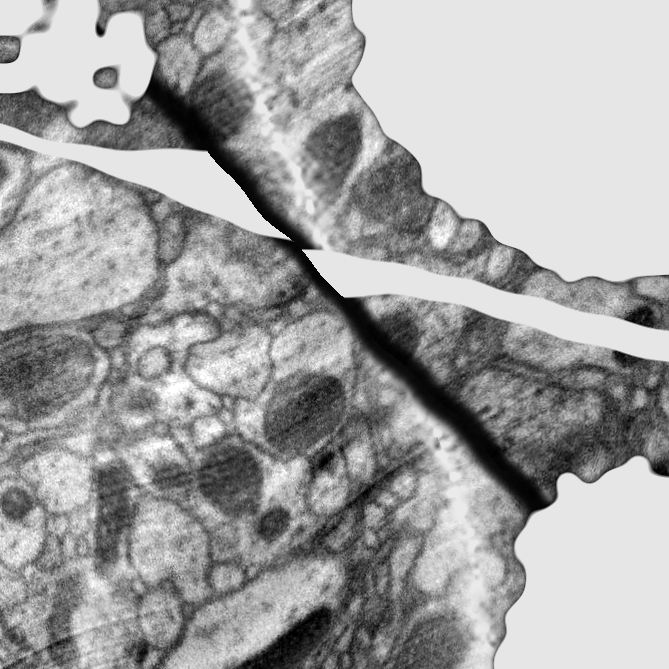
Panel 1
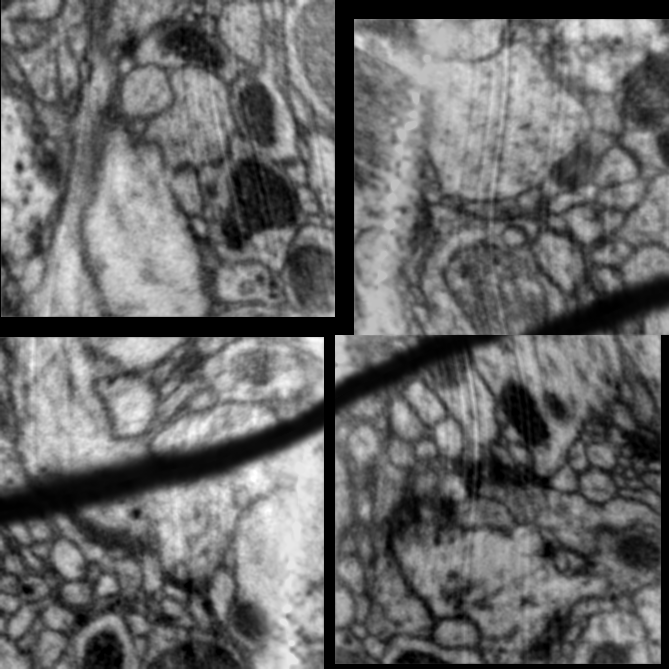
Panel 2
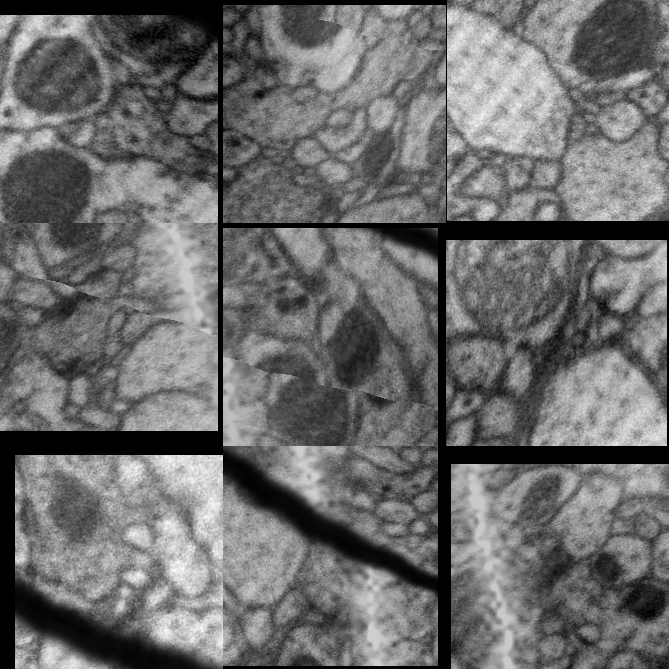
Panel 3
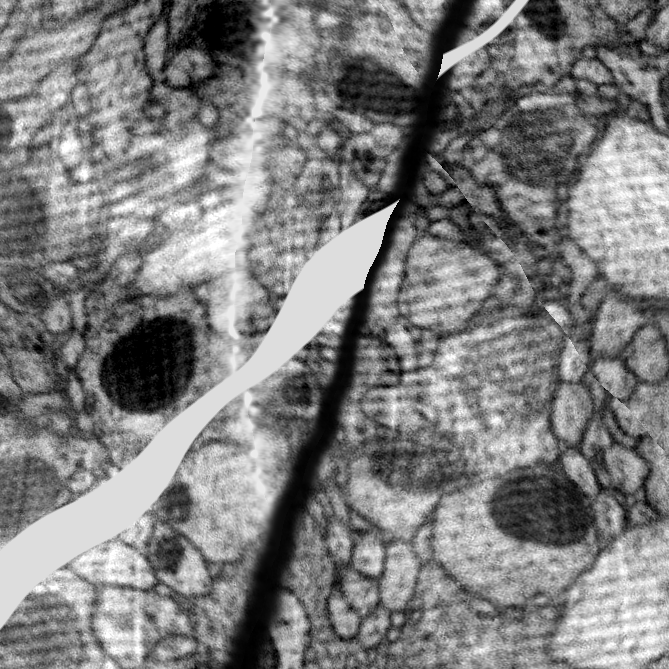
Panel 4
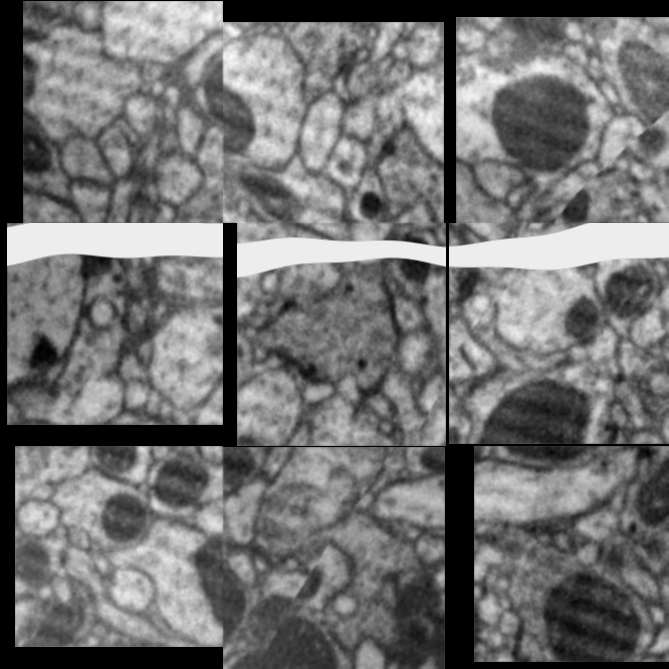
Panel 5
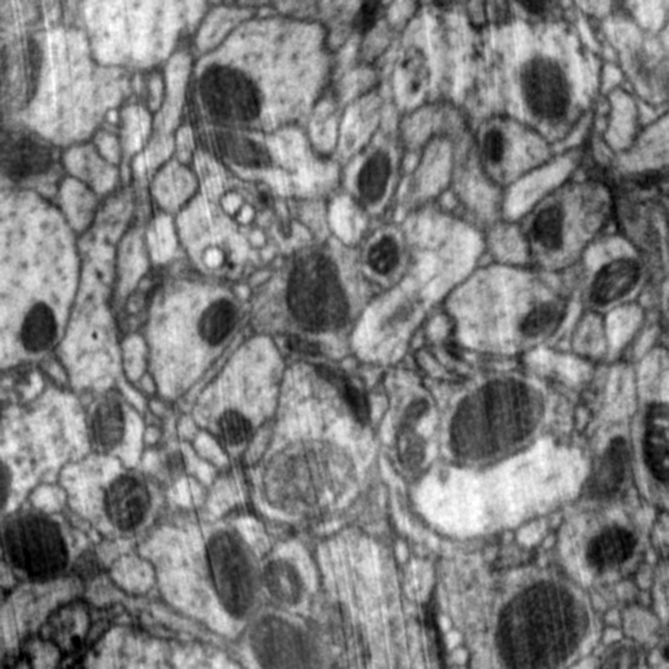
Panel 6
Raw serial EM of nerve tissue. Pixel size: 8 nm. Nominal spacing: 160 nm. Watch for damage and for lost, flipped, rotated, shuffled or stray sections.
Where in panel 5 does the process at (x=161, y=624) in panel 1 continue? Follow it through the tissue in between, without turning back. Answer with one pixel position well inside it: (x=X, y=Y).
(x=131, y=590)

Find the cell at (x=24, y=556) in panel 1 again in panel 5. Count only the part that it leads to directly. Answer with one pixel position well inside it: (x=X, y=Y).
(x=38, y=518)

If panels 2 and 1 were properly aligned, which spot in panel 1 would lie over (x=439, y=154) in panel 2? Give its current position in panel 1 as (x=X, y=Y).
(x=82, y=308)

